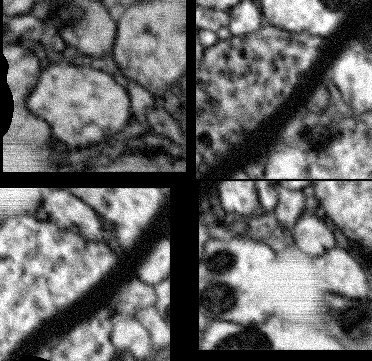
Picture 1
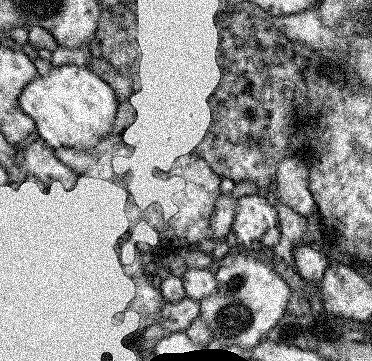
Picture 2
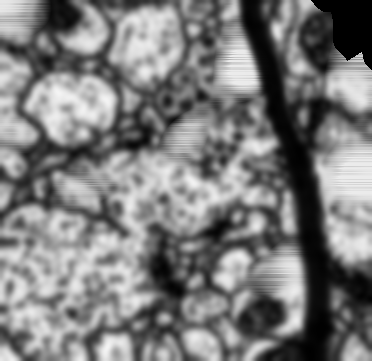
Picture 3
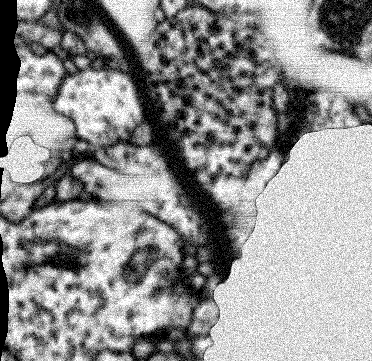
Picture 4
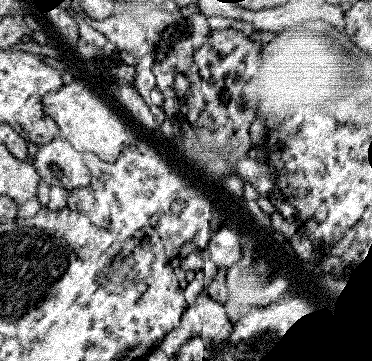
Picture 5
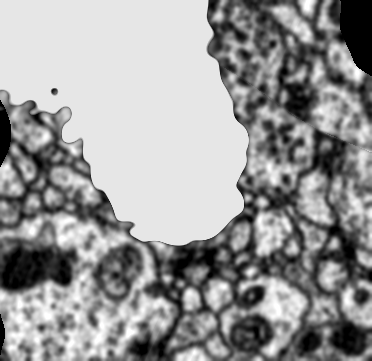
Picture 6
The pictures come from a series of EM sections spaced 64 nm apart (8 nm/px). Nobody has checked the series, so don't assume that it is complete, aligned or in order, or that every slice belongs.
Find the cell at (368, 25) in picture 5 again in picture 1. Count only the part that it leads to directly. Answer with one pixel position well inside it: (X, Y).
(362, 86)

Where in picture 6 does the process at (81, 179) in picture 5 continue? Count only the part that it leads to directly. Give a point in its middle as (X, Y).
(77, 188)

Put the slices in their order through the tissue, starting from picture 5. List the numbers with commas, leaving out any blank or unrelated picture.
5, 2, 6, 4, 3, 1

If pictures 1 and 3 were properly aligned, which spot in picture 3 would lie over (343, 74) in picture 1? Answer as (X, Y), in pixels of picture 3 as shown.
(335, 90)

